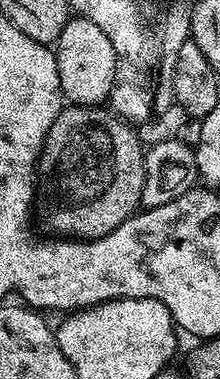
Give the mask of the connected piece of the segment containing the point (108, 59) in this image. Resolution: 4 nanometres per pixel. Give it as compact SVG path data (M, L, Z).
M79 16L69 17L66 28L62 28L60 38L54 44L60 93L74 106L100 106L109 101L112 87L118 81L116 65L118 59L110 36L94 24L94 20Z

